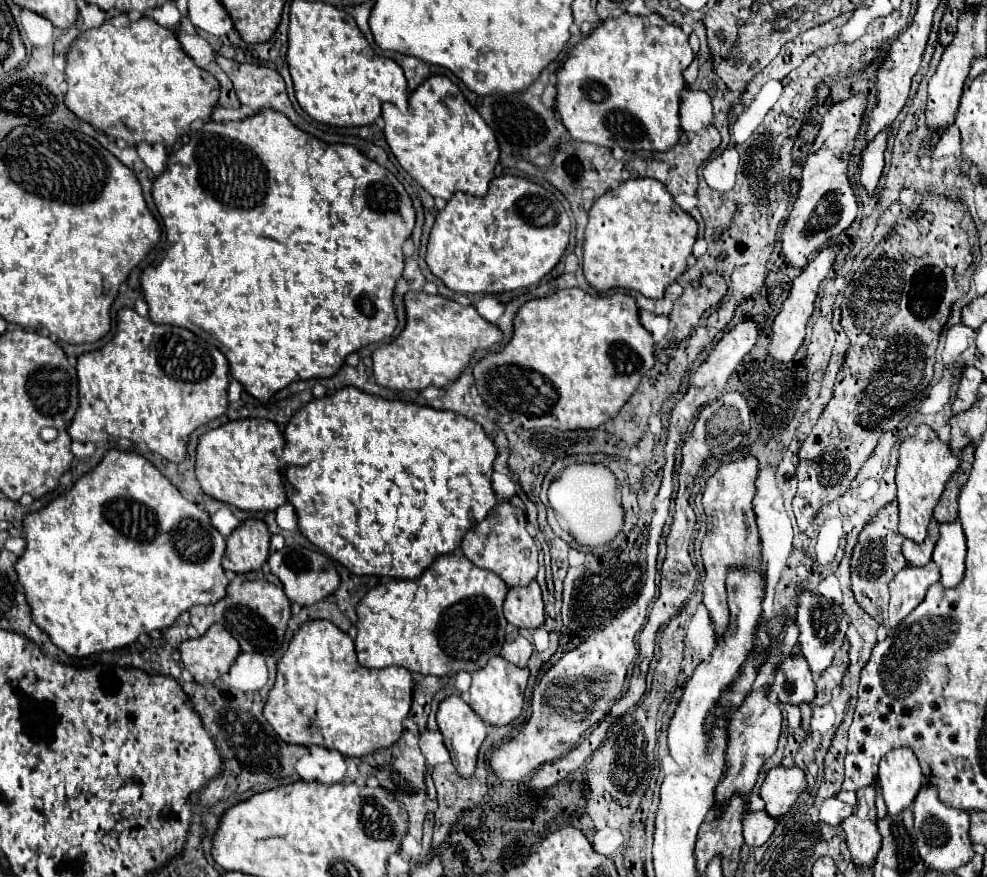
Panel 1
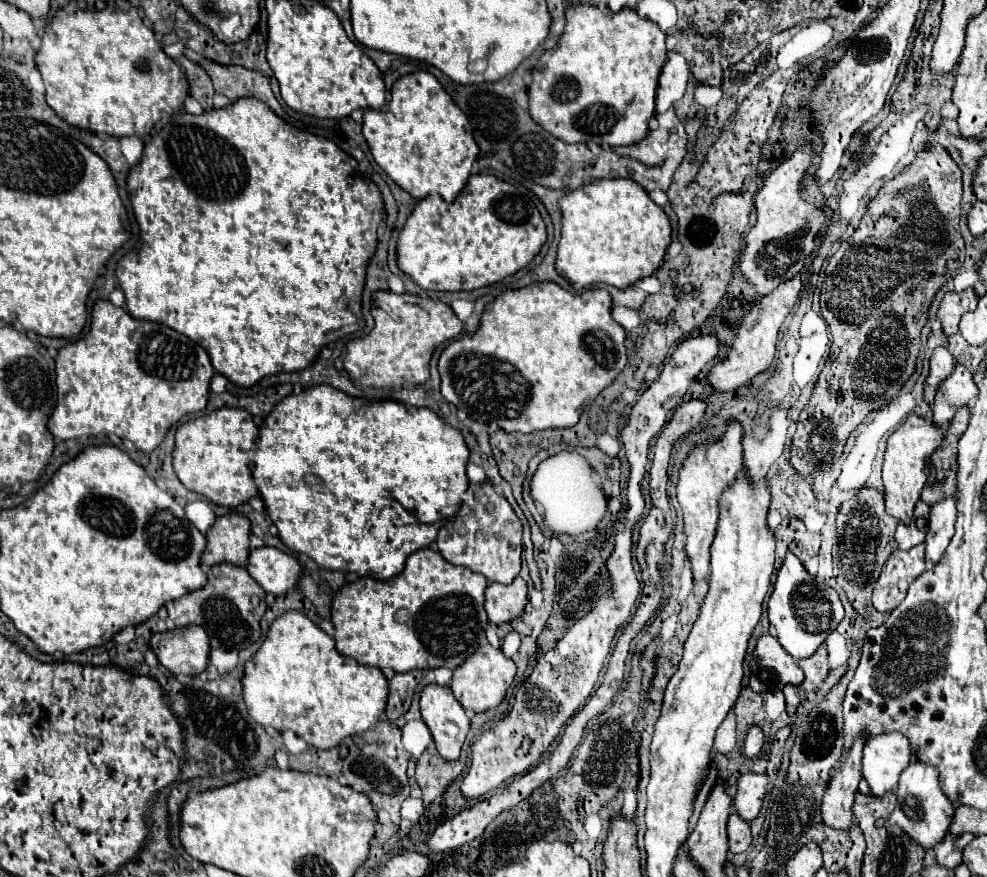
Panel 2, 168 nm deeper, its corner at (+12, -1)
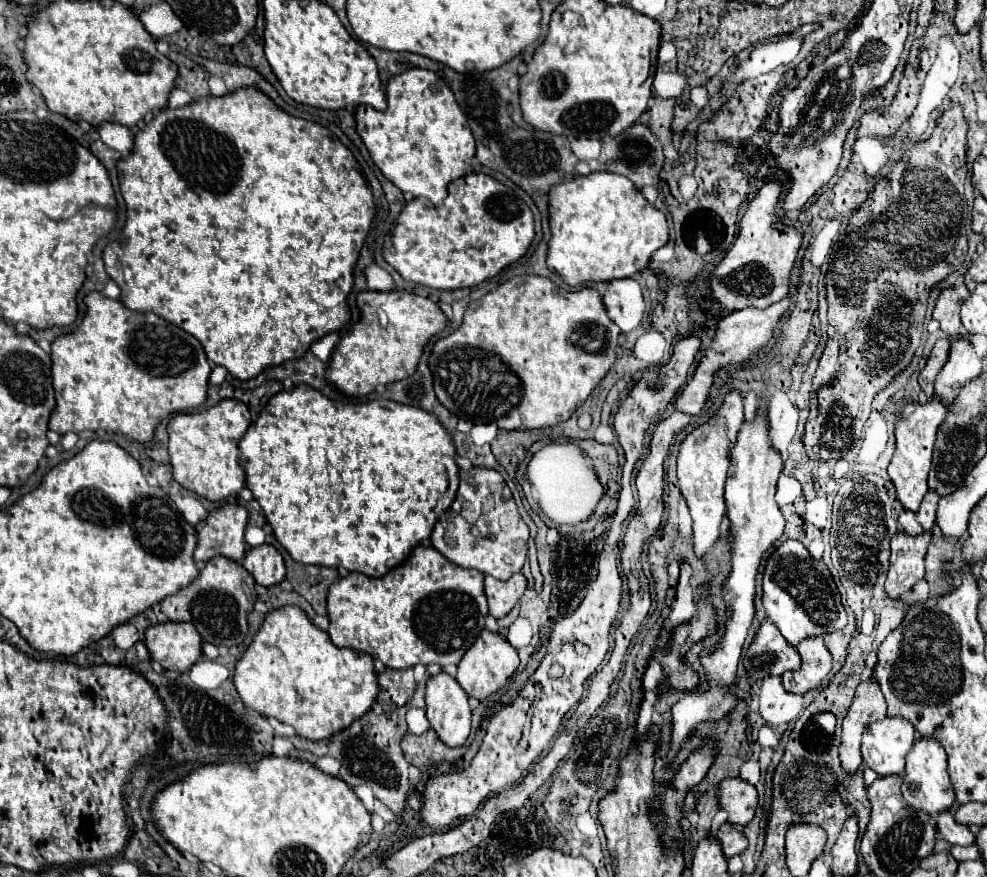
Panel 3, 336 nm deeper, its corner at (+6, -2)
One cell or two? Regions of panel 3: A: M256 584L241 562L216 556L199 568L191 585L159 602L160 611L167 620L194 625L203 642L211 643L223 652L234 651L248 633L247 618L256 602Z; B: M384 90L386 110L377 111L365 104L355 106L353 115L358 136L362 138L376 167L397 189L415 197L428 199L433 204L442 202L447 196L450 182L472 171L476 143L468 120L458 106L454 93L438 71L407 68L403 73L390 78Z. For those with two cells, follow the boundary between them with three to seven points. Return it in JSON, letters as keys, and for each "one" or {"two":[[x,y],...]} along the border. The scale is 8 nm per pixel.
{"A":"one","B":"one"}

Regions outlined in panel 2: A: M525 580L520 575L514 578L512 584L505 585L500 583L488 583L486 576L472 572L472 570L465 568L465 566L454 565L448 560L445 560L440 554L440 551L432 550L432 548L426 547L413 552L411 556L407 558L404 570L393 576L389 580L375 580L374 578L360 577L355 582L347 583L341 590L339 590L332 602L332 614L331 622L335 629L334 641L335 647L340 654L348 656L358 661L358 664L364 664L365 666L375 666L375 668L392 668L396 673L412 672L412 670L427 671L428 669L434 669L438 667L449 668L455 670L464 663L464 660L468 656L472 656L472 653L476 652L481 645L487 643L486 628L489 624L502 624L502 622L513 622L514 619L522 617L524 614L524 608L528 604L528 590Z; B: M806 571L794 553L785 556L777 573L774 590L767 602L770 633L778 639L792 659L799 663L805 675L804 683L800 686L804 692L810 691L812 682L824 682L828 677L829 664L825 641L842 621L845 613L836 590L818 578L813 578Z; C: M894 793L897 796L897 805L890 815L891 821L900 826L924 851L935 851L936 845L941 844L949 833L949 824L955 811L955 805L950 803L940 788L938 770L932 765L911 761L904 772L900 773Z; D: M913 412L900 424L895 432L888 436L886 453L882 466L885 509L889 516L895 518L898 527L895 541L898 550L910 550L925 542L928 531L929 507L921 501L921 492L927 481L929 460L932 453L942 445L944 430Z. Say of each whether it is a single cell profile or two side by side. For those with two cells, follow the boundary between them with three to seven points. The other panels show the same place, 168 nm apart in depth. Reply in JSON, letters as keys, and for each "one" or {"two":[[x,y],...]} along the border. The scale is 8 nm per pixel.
{"A":{"two":[[489,583],[485,589],[483,607],[490,623]]},"B":{"two":[[824,643],[813,654],[798,662]]},"C":"one","D":{"two":[[920,501],[914,506],[909,522],[907,524],[898,523]]}}

